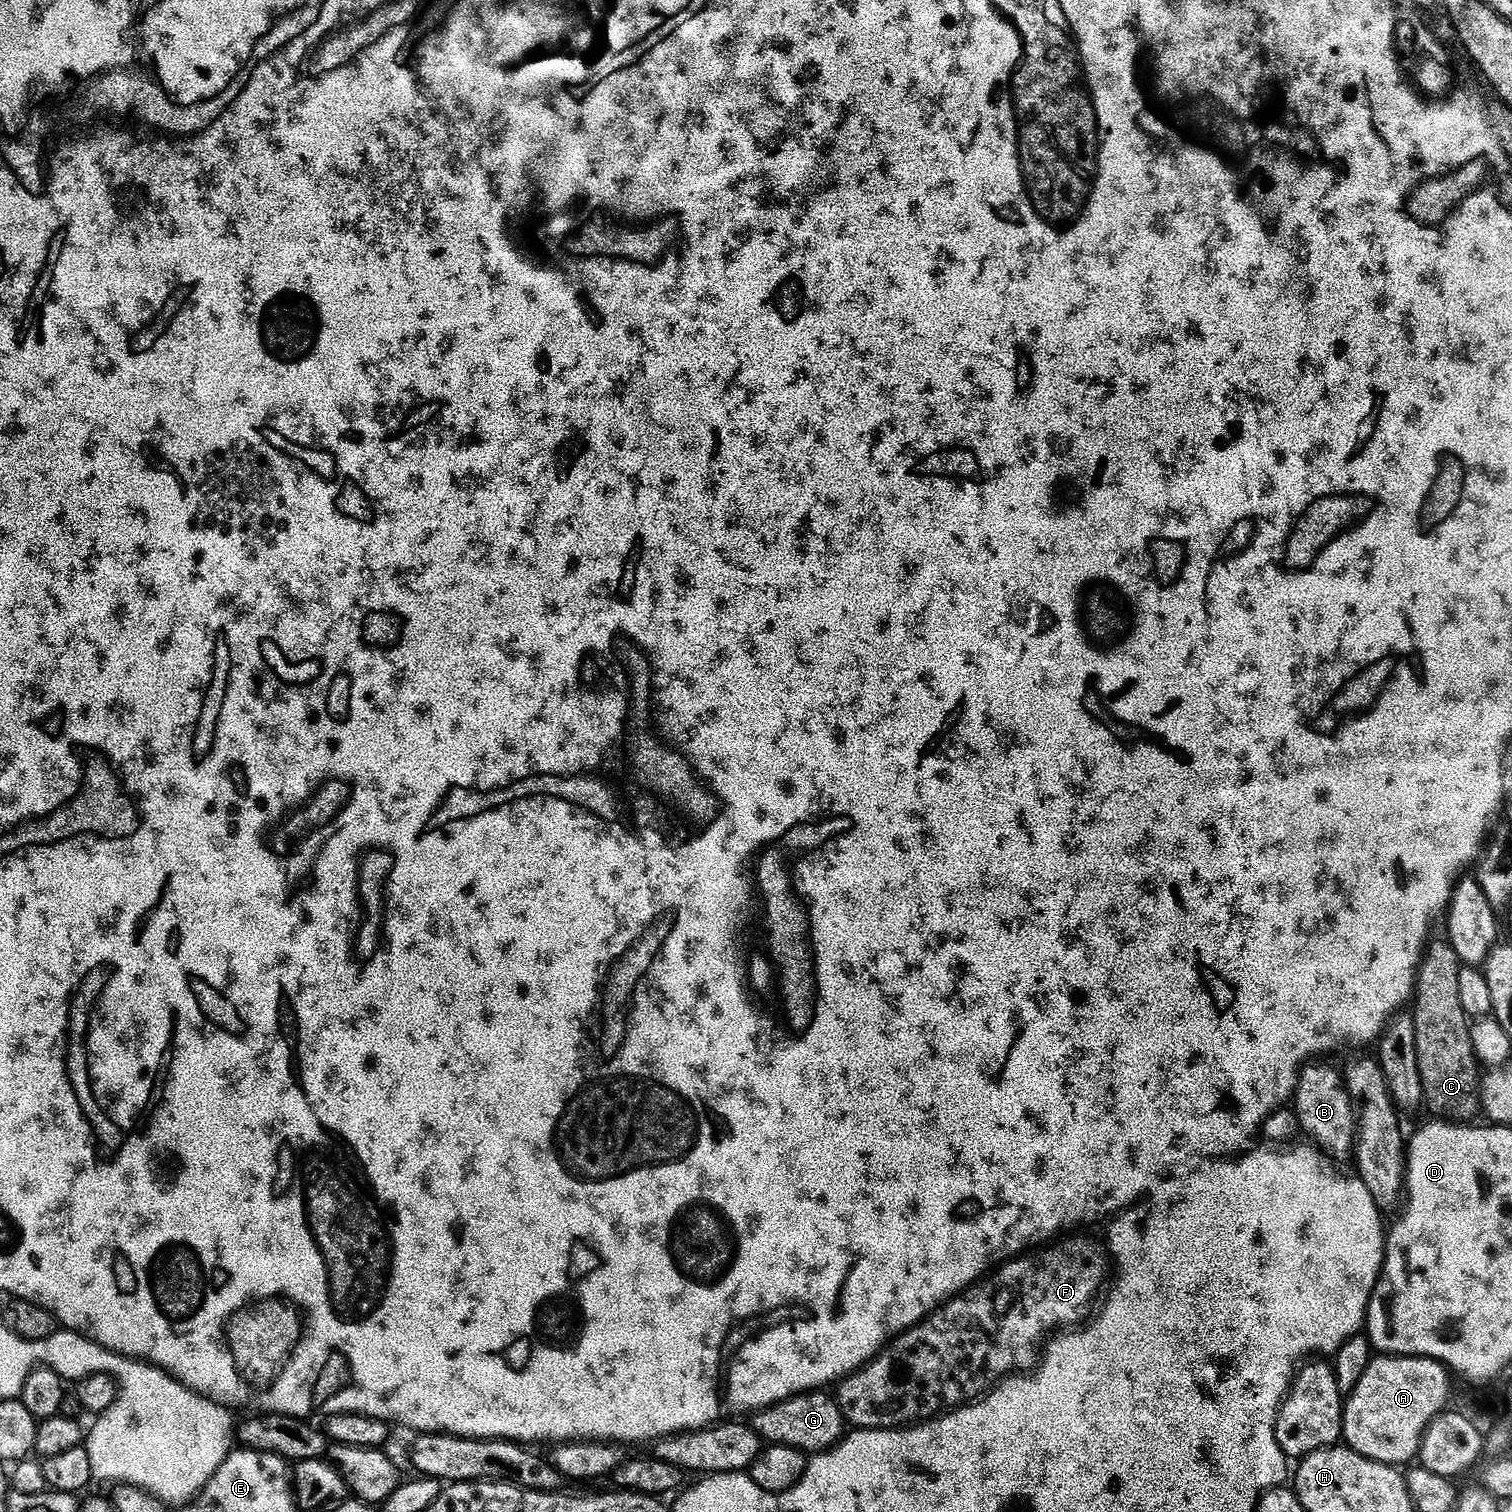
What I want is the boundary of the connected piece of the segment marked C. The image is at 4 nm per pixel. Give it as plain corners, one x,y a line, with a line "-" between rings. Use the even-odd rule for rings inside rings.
1433,941
1425,951
1425,956
1417,971
1416,990
1414,993
1414,1010
1412,1020
1415,1030
1415,1049
1417,1051
1418,1072
1422,1079
1425,1109
1429,1109
1433,1117
1454,1122
1472,1122
1481,1113
1480,1064
1476,1058
1471,1042
1470,1020
1462,1010
1459,997
1458,974
1462,965
1457,952
1447,941

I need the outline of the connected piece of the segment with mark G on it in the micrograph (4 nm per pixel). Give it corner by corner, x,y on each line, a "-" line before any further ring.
824,1390
804,1392
801,1396
791,1396
769,1408
761,1408
751,1417
750,1426
760,1435
761,1441
769,1445
785,1444
805,1454
827,1452
846,1435
846,1421
842,1410

